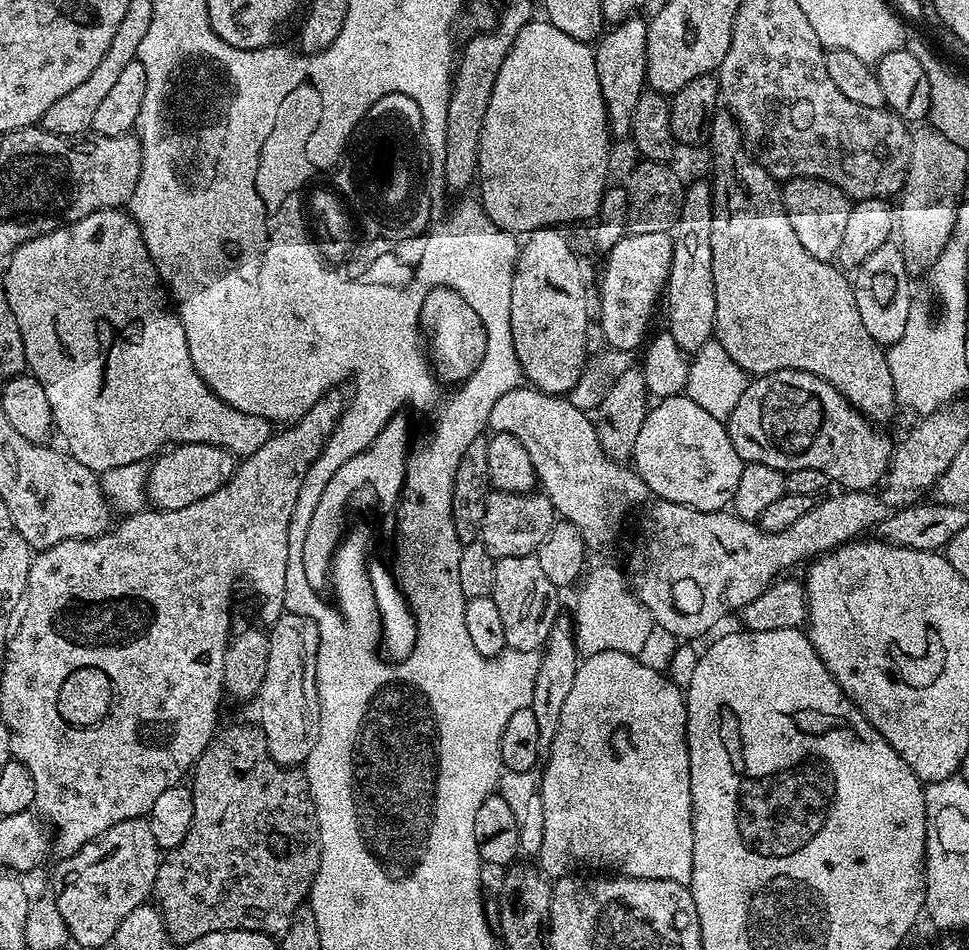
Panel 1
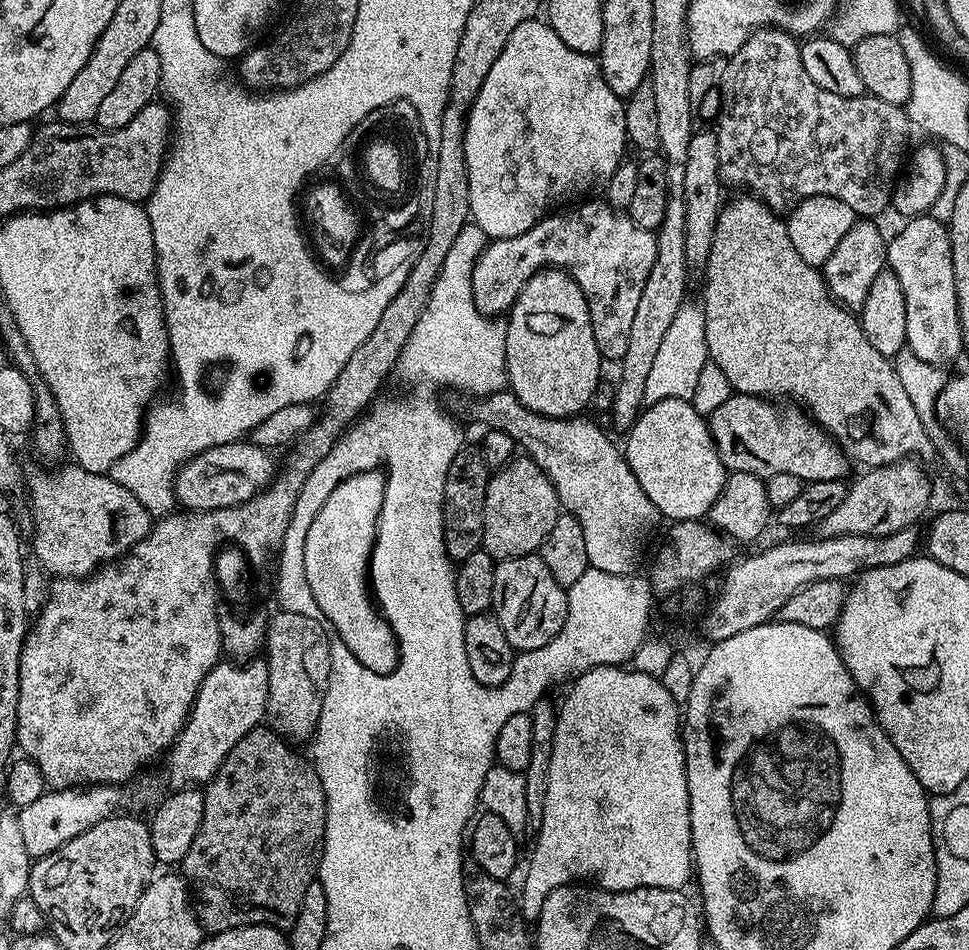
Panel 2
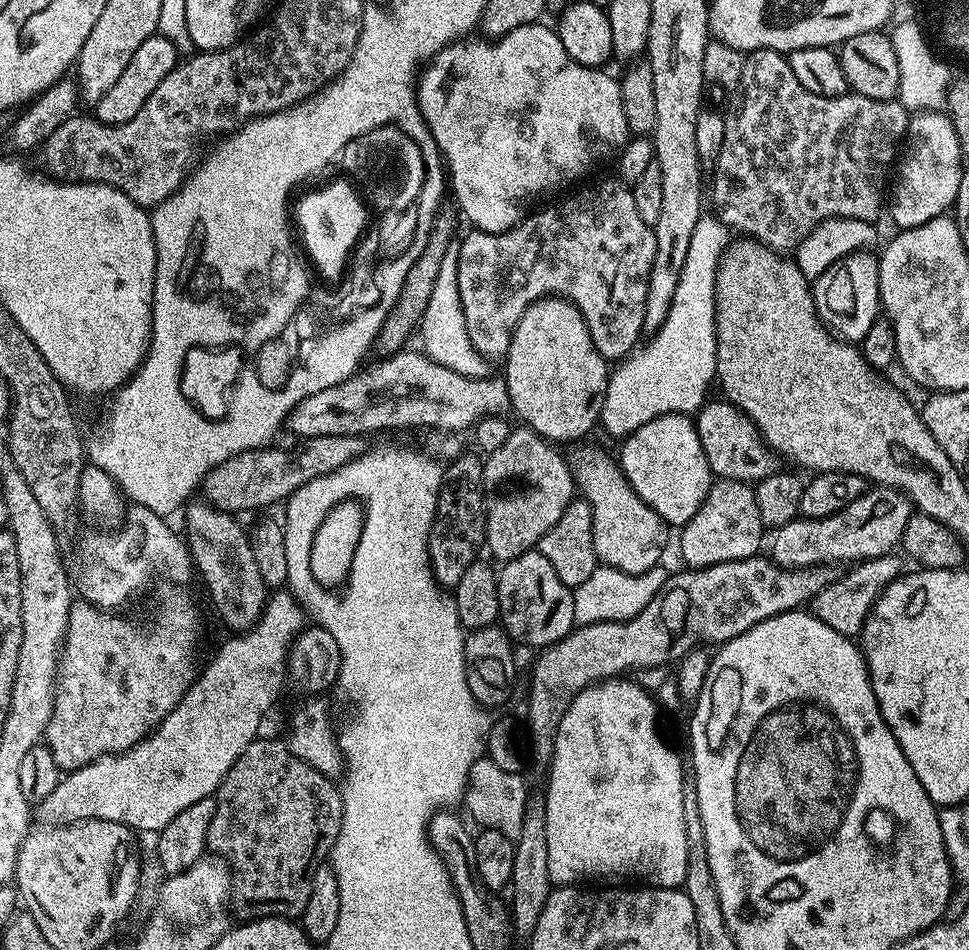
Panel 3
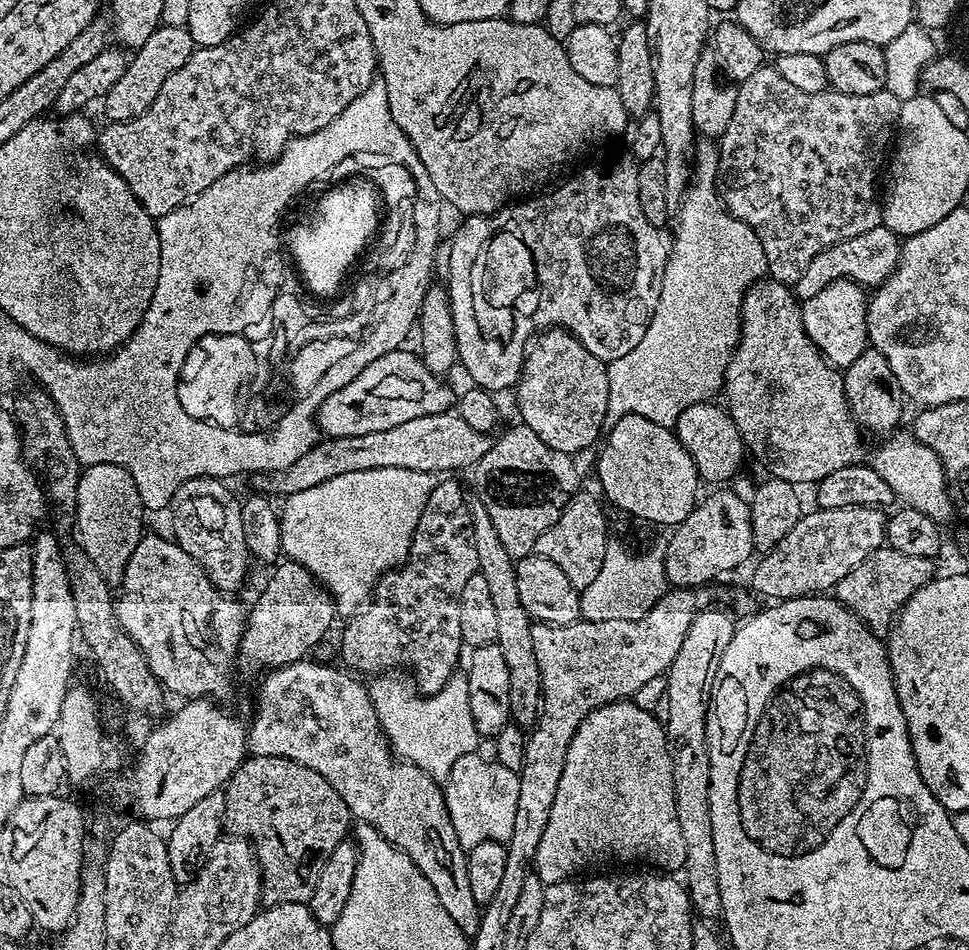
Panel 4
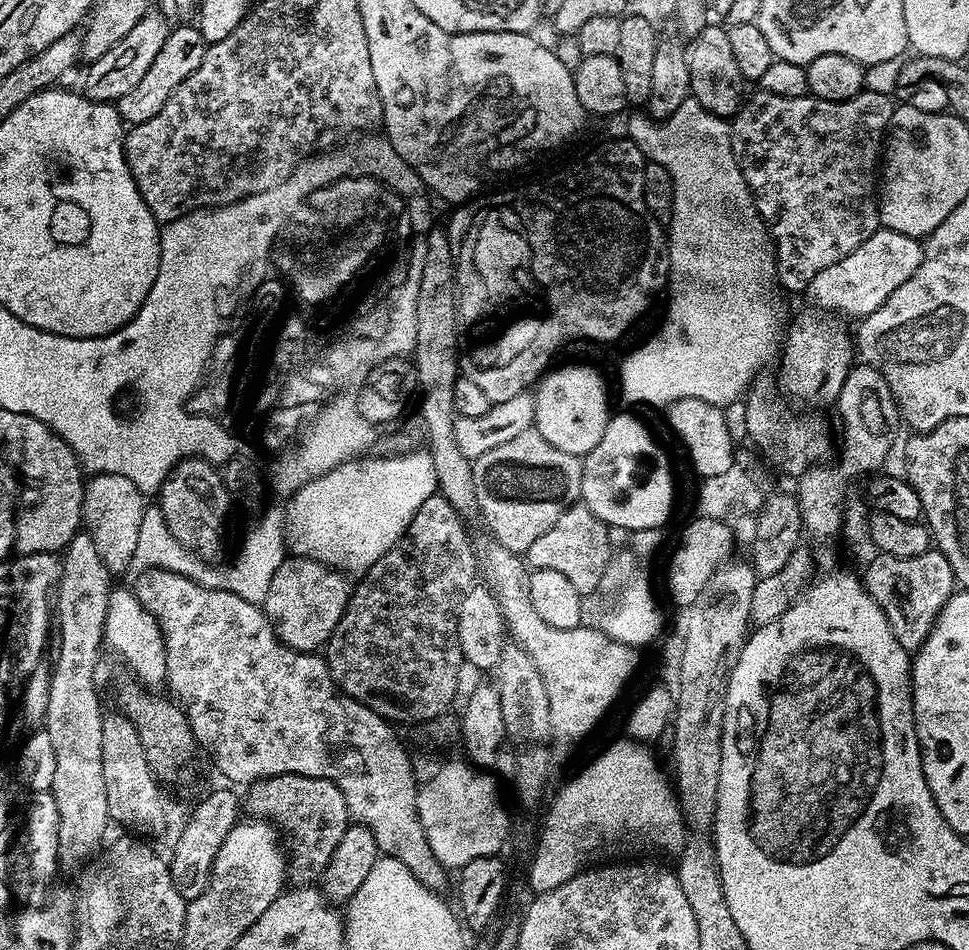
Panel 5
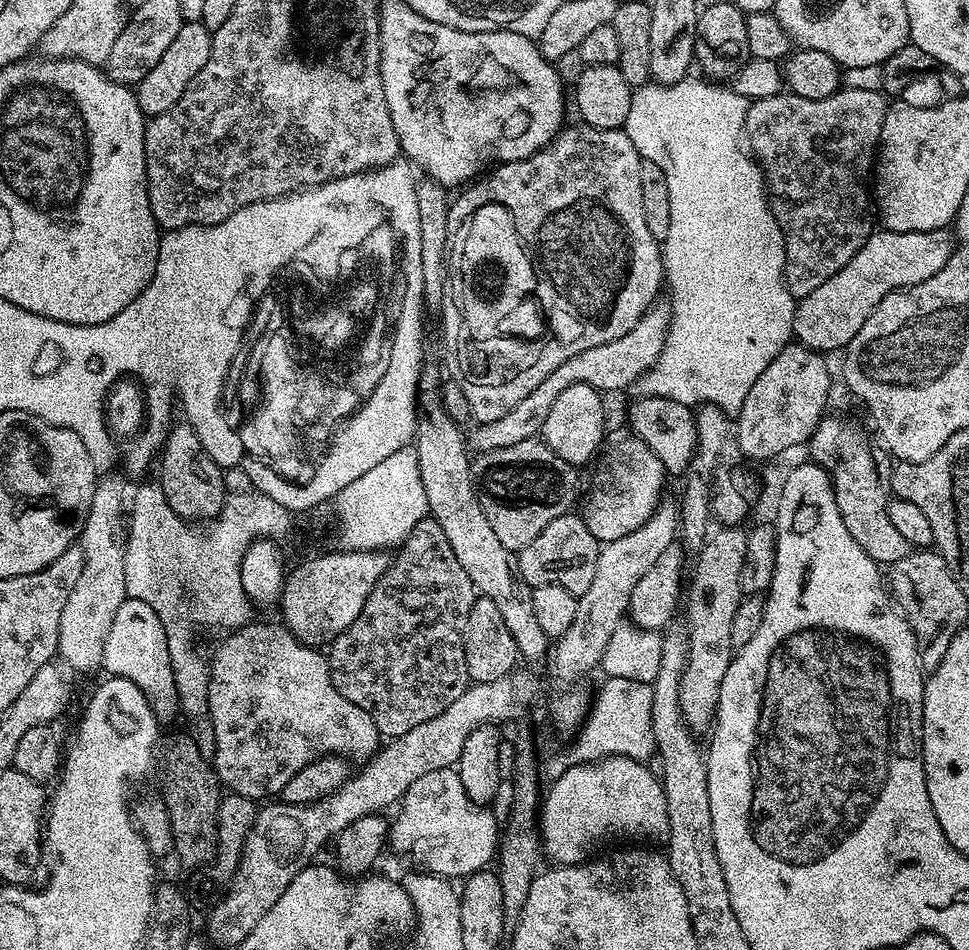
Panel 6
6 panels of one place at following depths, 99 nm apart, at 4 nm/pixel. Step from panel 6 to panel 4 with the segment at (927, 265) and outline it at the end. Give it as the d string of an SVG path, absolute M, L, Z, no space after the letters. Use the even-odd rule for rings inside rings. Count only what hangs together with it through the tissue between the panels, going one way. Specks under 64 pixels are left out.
M878 227L874 230L866 230L866 234L858 234L858 238L846 238L846 242L838 242L810 262L806 270L802 270L802 278L794 285L794 292L801 301L814 298L814 294L826 290L830 282L839 280L853 280L855 284L861 286L879 286L898 266L900 257L901 237L894 235L889 228Z

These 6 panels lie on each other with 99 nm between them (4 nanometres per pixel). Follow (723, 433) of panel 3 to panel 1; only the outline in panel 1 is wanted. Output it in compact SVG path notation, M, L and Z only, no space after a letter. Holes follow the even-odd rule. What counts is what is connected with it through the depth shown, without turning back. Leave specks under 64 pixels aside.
M782 370L778 372L771 372L765 376L755 377L749 383L748 389L742 394L742 398L738 398L738 406L734 406L734 410L728 416L726 421L726 427L728 429L728 437L730 442L734 446L734 450L738 454L738 458L743 460L745 464L761 464L762 466L774 466L779 472L789 473L794 470L822 470L822 474L828 476L829 481L833 485L841 484L841 489L850 492L867 492L875 489L876 483L885 479L888 462L892 458L892 449L894 447L893 441L888 441L882 433L879 432L877 425L873 421L869 420L867 416L863 416L862 413L857 412L848 400L845 399L840 392L834 390L832 386L822 378L818 378L812 372L802 372L796 370Z

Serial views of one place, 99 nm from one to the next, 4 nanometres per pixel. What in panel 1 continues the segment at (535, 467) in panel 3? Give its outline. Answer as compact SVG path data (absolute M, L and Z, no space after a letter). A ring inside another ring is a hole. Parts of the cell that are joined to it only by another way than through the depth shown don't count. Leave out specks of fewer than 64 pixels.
M493 490L486 498L486 514L482 518L479 543L484 544L497 560L531 556L542 546L557 519L550 498L539 491L522 493Z

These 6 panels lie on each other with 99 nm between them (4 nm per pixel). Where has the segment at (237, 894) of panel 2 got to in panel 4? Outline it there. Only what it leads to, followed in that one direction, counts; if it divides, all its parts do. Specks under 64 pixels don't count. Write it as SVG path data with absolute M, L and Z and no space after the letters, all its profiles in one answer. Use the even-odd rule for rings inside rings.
M249 755L228 779L223 793L226 798L224 832L248 841L256 851L256 860L260 863L262 873L260 895L263 903L307 904L310 894L314 894L314 882L318 882L318 874L326 858L330 858L330 850L345 843L347 837L344 835L348 832L350 817L346 802L342 802L338 790L334 790L334 786L330 786L322 774L306 766L298 766L298 762Z

